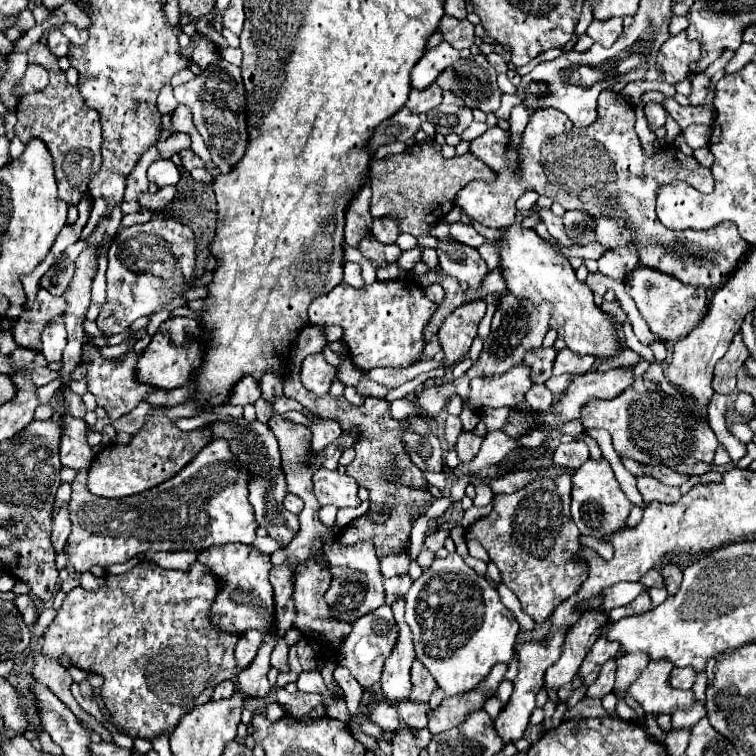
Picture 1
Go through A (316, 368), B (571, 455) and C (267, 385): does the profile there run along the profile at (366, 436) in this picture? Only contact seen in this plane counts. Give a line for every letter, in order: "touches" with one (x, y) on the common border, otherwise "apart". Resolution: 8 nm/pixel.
A: touches (308, 389)
B: apart
C: touches (282, 385)

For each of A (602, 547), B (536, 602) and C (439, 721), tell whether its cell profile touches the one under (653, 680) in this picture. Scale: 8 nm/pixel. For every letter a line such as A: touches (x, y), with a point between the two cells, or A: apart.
A: apart
B: apart
C: apart

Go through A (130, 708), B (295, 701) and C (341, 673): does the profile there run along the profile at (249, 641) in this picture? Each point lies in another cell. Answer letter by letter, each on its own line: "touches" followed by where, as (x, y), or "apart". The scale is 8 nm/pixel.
A: touches (234, 654)
B: apart
C: apart

